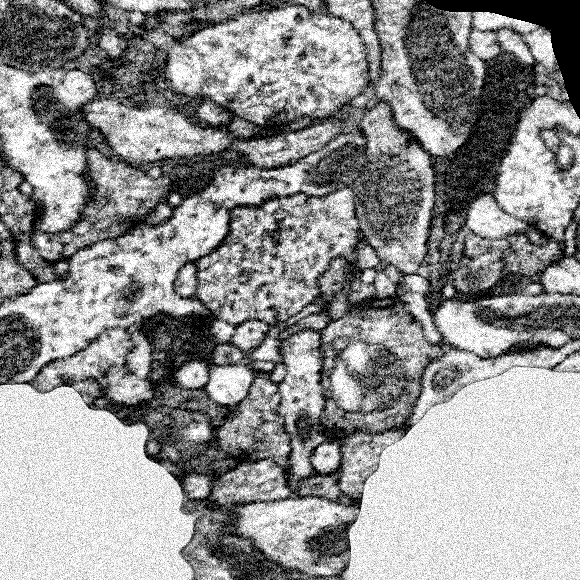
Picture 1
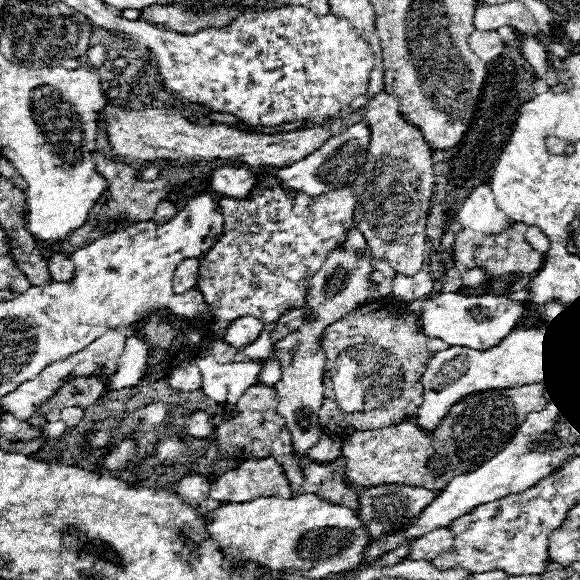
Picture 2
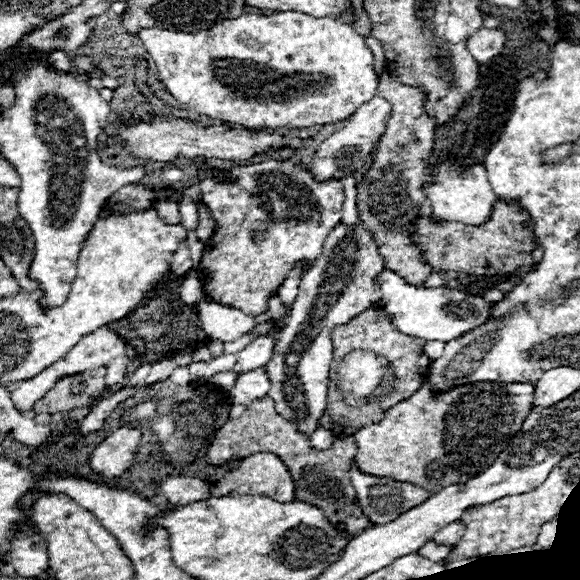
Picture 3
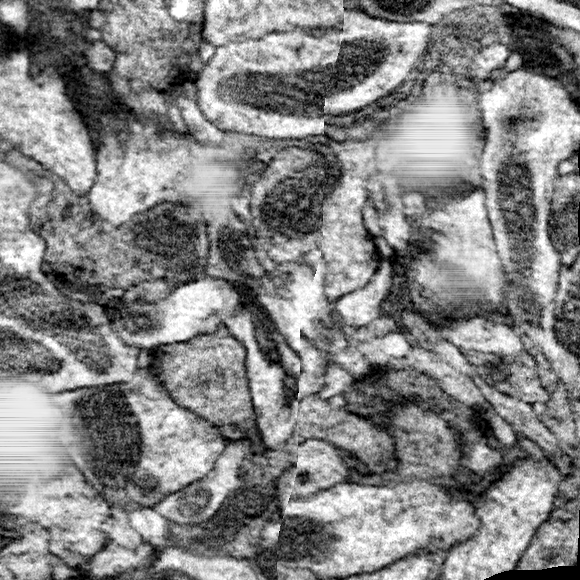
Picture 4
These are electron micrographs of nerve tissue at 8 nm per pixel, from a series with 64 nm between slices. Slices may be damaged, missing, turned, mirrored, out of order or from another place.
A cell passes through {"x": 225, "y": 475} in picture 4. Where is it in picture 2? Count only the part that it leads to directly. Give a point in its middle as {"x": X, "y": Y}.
{"x": 382, "y": 509}

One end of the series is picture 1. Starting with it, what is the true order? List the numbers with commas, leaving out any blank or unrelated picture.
1, 2, 3, 4

